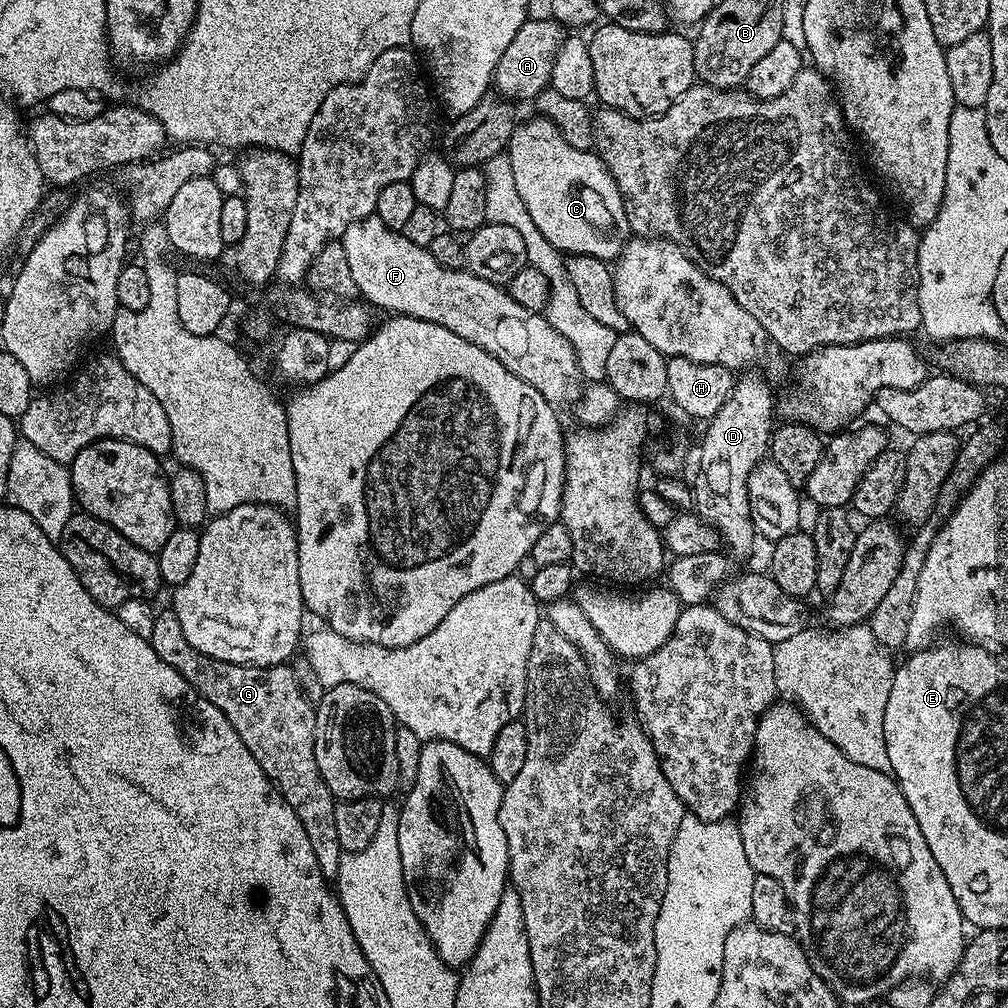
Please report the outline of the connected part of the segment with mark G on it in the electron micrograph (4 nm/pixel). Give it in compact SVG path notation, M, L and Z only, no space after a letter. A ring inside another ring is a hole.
M171 610L161 611L157 615L150 643L158 658L162 658L162 662L174 666L174 670L178 670L178 674L182 674L182 678L186 678L190 686L197 688L211 704L218 706L218 710L222 710L222 714L226 714L230 726L238 730L238 738L246 742L246 750L254 754L258 766L262 766L262 770L271 778L272 783L282 794L282 798L294 810L294 814L298 814L298 822L302 822L302 830L306 830L306 838L310 838L310 846L314 846L314 858L318 858L318 866L322 874L328 881L335 881L338 862L342 855L338 842L338 826L334 822L334 810L338 801L326 786L318 770L318 762L314 758L316 709L313 701L308 701L308 696L304 693L295 670L288 668L292 666L253 668L251 664L231 664L210 658L194 650L194 646L186 642L186 634L182 634L182 626L178 626L178 618Z

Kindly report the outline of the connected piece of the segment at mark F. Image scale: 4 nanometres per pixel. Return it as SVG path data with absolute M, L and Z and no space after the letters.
M375 214L351 224L343 234L342 243L346 259L350 261L350 275L354 277L357 293L373 309L381 308L388 312L384 314L409 316L446 326L446 330L458 334L458 338L466 338L466 342L474 342L474 346L498 358L498 362L502 362L510 374L534 386L534 390L538 390L538 394L542 394L542 398L546 398L553 406L575 405L581 399L582 377L576 352L571 342L558 334L554 326L550 326L543 312L535 312L522 306L522 302L514 302L514 298L510 298L510 294L501 285L491 284L486 278L478 278L467 270L448 269L440 265L428 248L410 242L403 231L386 226L386 222L379 220Z

